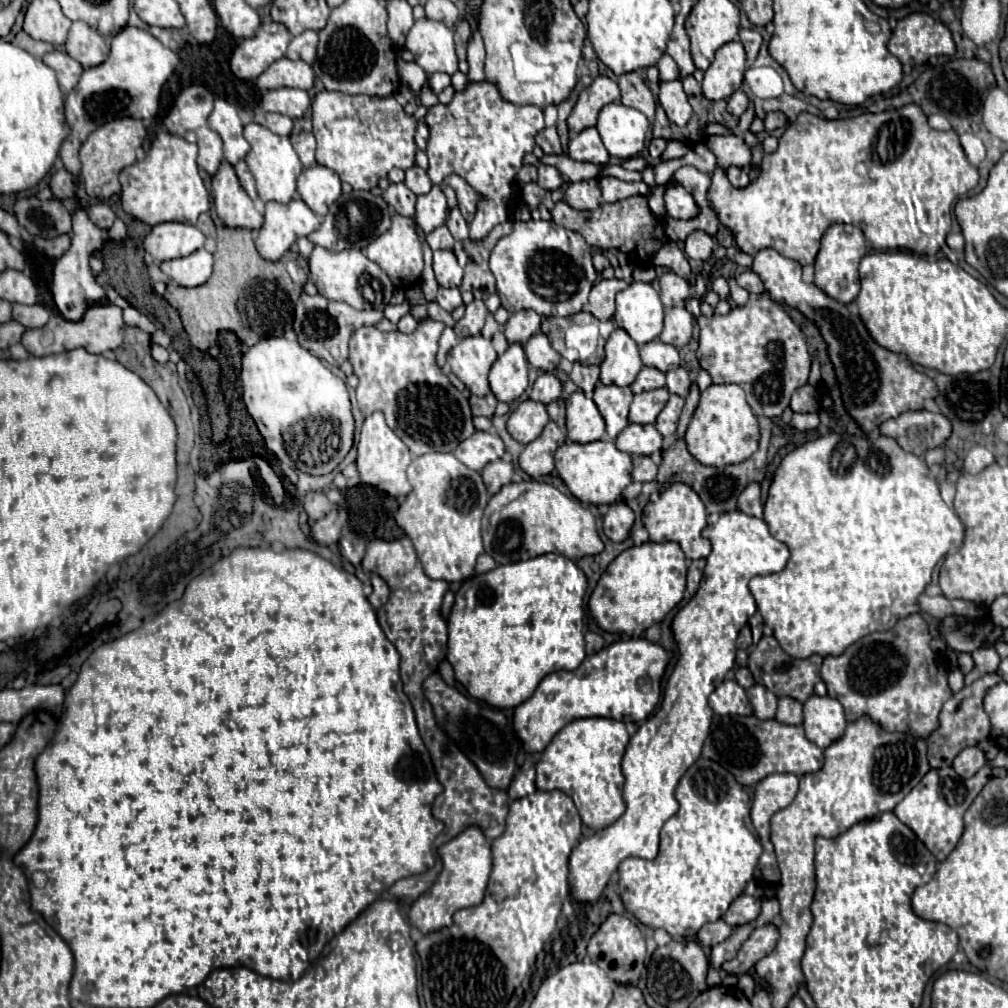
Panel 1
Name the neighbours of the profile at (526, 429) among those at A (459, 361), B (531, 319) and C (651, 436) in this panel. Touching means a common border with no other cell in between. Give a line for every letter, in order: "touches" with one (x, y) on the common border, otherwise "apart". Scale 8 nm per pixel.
A: apart
B: apart
C: apart

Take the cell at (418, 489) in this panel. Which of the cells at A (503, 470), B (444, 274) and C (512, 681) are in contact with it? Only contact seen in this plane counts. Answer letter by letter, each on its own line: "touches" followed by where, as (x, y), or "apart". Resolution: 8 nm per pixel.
A: touches (484, 483)
B: apart
C: touches (466, 579)

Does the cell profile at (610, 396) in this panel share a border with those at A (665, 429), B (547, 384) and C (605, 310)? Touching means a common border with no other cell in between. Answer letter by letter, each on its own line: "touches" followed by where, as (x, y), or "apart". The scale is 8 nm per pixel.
A: apart
B: apart
C: apart

